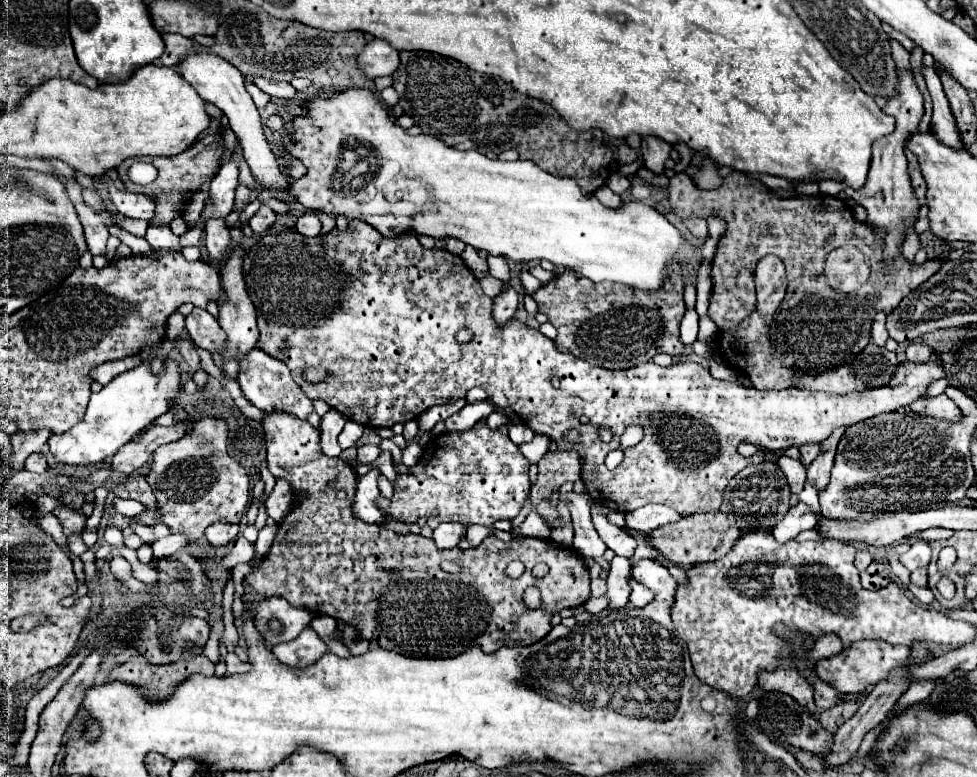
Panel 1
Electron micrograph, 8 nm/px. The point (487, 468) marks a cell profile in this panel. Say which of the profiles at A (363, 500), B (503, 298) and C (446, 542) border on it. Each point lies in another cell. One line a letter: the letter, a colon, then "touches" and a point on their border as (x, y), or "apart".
A: touches (379, 506)
B: apart
C: touches (451, 521)

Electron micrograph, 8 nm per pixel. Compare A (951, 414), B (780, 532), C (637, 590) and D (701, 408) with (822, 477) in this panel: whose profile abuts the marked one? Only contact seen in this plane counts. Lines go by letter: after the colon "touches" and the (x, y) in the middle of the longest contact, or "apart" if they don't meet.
A: apart
B: apart
C: apart
D: touches (832, 432)

